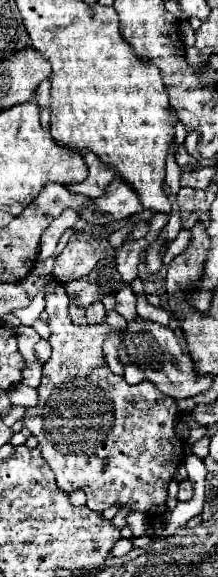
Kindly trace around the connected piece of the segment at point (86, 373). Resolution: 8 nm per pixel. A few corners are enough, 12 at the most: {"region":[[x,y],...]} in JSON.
{"region":[[46,287],[50,359],[22,423],[88,509],[164,505],[182,413],[102,361]]}

